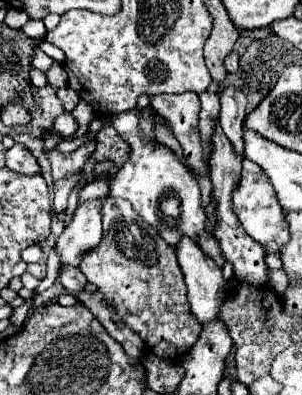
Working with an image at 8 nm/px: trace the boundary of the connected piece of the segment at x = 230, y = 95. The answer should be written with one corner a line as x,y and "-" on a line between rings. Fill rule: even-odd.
225,86
223,92
219,94
221,98
221,114
219,114
219,124
229,138
233,152
241,158
245,158
243,150
243,118
245,118
245,106
247,100
241,90
233,86

